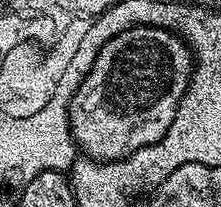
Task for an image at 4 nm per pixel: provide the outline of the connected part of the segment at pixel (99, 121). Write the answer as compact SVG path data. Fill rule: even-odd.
M131 26L128 30L117 30L114 35L114 38L106 42L104 39L100 43L89 71L84 71L69 101L69 130L73 133L78 151L99 162L117 162L120 158L131 156L139 148L155 144L165 135L167 128L171 128L171 120L175 120L179 100L183 100L185 89L189 87L195 65L189 45L169 30L154 26Z

